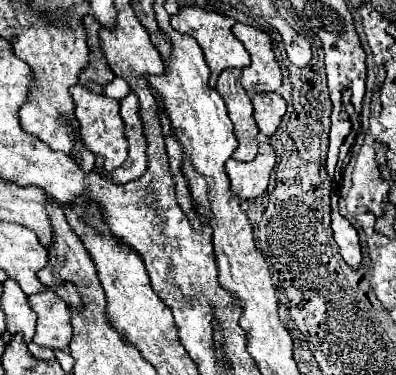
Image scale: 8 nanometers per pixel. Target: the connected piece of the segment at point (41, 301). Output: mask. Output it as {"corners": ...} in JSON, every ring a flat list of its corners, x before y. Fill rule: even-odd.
{"corners":[[52,290,34,294,28,300,30,300,32,310,38,314,34,342,38,346,44,346,44,348,50,348,50,350,64,350,66,352,68,350,68,342,72,340,72,322,70,322,70,310,68,310,68,306]]}

